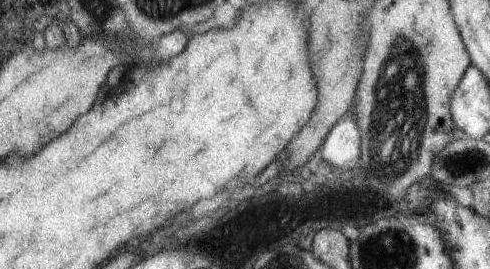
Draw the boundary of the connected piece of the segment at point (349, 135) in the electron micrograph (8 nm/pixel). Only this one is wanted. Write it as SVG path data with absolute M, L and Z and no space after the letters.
M351 113L342 116L328 131L322 140L321 158L344 171L358 169L360 155L360 134Z

